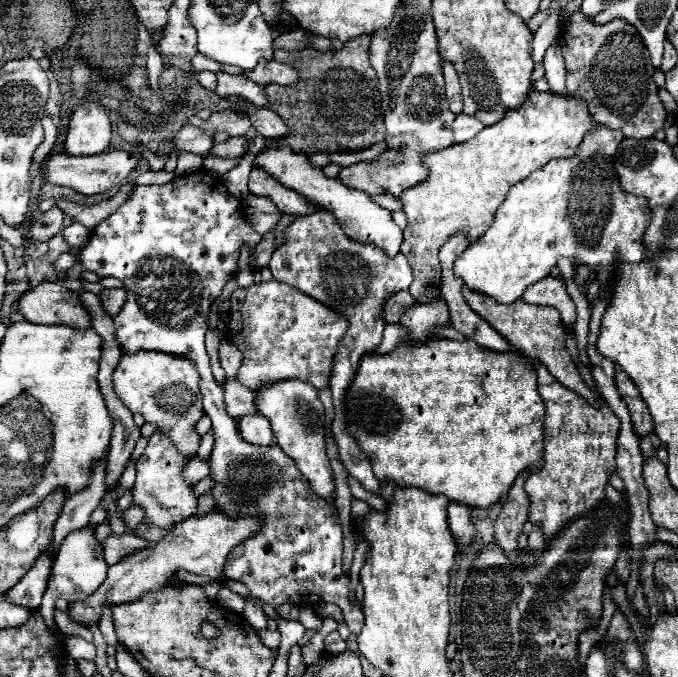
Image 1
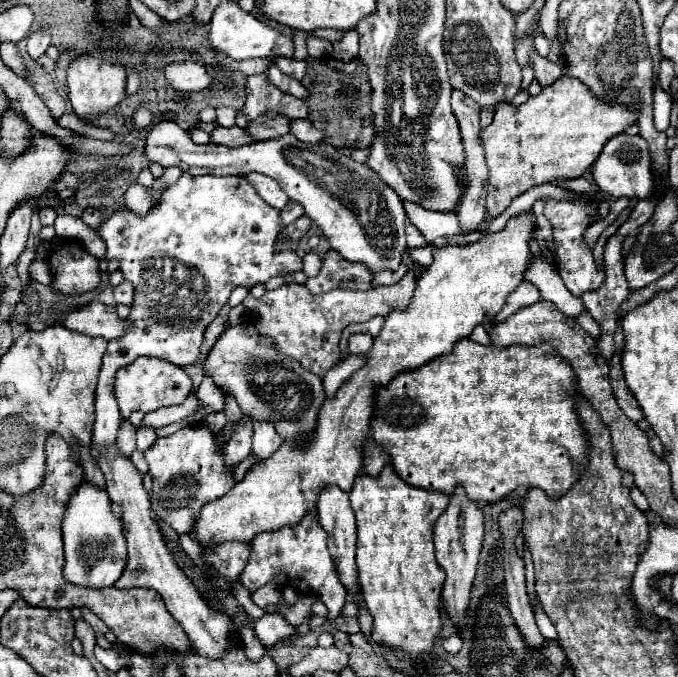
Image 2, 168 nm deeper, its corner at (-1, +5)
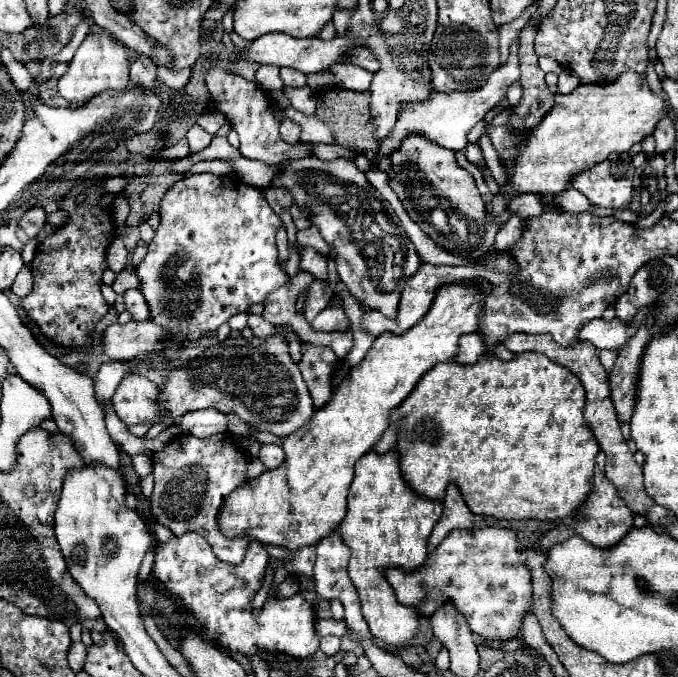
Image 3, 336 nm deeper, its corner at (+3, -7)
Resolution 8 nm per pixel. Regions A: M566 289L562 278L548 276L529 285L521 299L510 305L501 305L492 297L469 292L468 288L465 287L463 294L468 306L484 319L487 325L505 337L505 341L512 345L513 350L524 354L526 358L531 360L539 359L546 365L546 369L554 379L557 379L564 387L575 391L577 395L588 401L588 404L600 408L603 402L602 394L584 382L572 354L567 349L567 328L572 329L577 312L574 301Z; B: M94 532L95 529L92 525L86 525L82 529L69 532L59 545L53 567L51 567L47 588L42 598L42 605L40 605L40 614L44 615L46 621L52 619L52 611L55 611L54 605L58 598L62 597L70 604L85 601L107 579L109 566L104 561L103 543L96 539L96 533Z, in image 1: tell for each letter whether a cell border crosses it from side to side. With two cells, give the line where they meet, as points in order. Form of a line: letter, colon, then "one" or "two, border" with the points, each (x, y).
A: two, border (521, 299), (534, 304), (552, 305), (559, 313), (561, 320), (568, 326)
B: one

